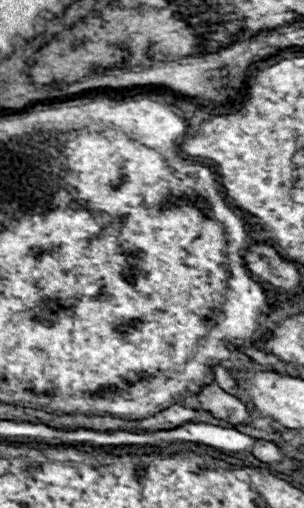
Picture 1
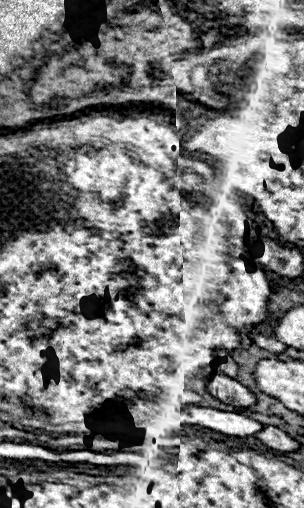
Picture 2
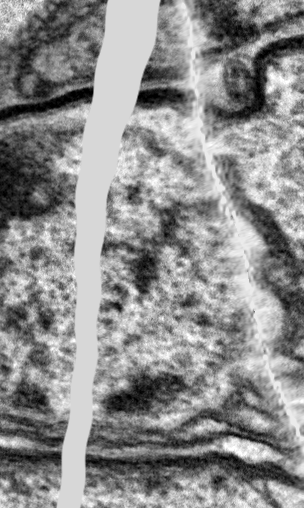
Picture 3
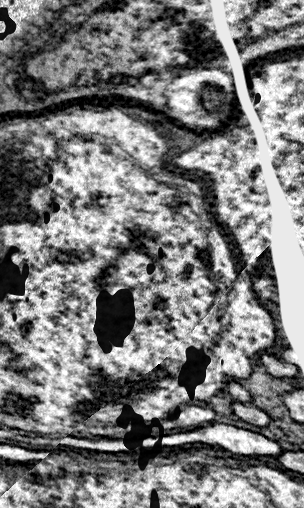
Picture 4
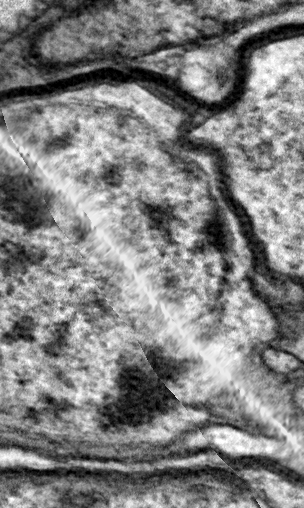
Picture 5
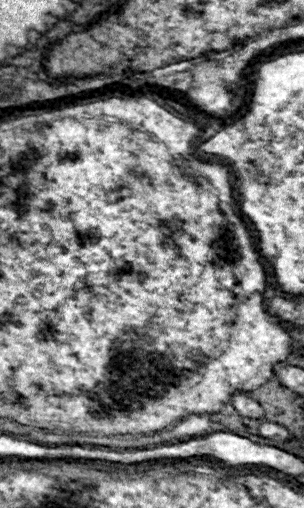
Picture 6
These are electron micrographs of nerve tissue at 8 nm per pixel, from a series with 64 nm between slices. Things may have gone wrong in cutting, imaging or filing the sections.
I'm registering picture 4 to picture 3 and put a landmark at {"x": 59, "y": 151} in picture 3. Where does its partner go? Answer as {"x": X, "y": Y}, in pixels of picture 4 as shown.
{"x": 57, "y": 157}

